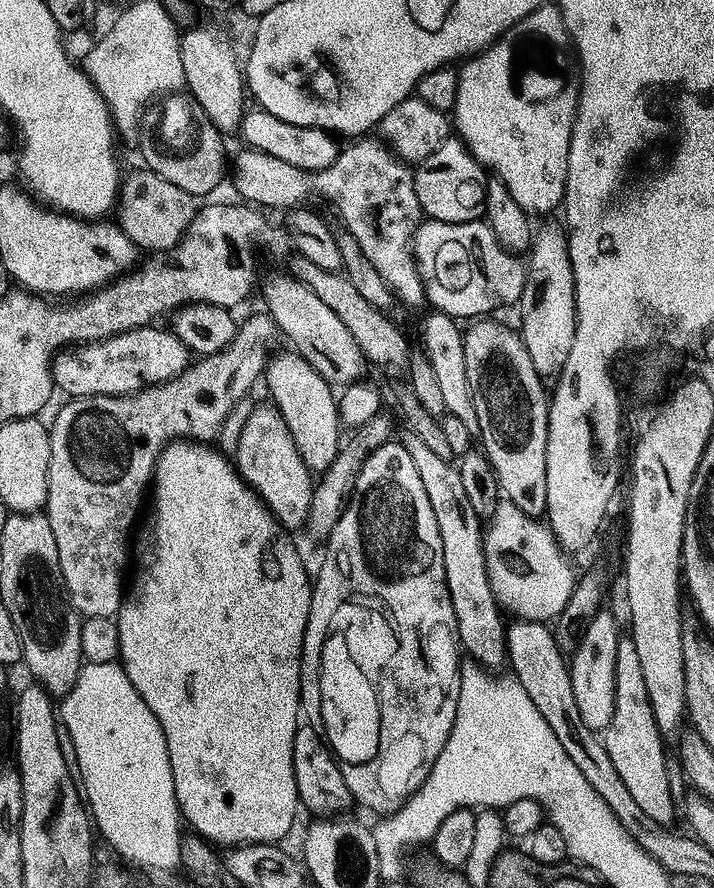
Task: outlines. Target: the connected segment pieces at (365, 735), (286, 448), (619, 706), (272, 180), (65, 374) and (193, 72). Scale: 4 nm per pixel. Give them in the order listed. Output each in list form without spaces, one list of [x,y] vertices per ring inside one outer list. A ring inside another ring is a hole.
[[[324,636],[323,641],[328,643],[328,648],[319,645],[318,660],[328,660],[328,664],[318,664],[318,674],[320,674],[320,720],[328,731],[327,745],[330,749],[338,748],[348,760],[368,759],[376,748],[377,739],[378,705],[373,703],[372,688],[370,696],[362,694],[364,686],[361,685],[361,680],[364,676],[355,673],[355,665],[352,664],[352,660],[348,660],[348,652],[340,652],[340,640],[330,640]]]
[[[267,407],[254,409],[240,428],[240,437],[236,440],[236,456],[234,455],[236,470],[260,495],[260,499],[275,514],[279,524],[283,524],[288,530],[300,527],[303,529],[311,514],[314,476],[302,462],[294,446],[294,438],[280,413],[275,407]]]
[[[630,636],[621,637],[617,644],[614,714],[608,728],[602,732],[602,743],[608,751],[610,762],[614,762],[614,770],[622,782],[626,782],[626,790],[634,794],[645,810],[651,810],[655,820],[663,821],[664,804],[672,800],[668,793],[668,760],[664,757],[666,740],[655,724],[650,695],[643,681],[642,662]]]
[[[360,138],[349,148],[345,147],[336,156],[336,160],[330,166],[323,168],[321,172],[307,172],[298,166],[290,166],[290,162],[282,162],[282,158],[274,158],[265,152],[259,152],[256,148],[245,147],[244,152],[236,156],[236,161],[231,161],[230,174],[236,183],[236,192],[241,201],[261,209],[268,208],[296,208],[304,204],[312,195],[321,196],[329,200],[336,207],[342,223],[348,227],[350,235],[356,239],[359,255],[365,256],[369,262],[375,265],[378,274],[387,282],[397,297],[400,296],[408,304],[424,304],[426,300],[426,285],[420,270],[416,265],[414,255],[414,239],[412,235],[416,227],[422,221],[420,202],[416,193],[413,177],[414,172],[405,161],[401,160],[383,139],[368,140],[372,138]]]
[[[157,326],[131,328],[121,336],[111,336],[105,340],[95,340],[92,344],[81,344],[71,350],[64,350],[52,363],[52,378],[57,389],[60,388],[72,398],[86,396],[130,396],[153,384],[165,384],[180,375],[190,363],[187,346],[179,340],[175,331],[163,332]]]
[[[193,23],[180,32],[180,57],[184,83],[199,111],[204,111],[220,131],[235,133],[246,111],[246,76],[241,61],[236,61],[231,34],[216,24]]]

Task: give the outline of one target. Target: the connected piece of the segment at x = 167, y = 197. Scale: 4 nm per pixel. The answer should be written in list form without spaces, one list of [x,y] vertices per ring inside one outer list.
[[[141,171],[129,180],[127,177],[120,185],[118,223],[126,235],[136,243],[137,248],[156,248],[152,250],[163,254],[188,233],[190,222],[198,211],[198,204],[186,190],[179,189],[172,182],[161,180],[160,176],[152,171]]]

